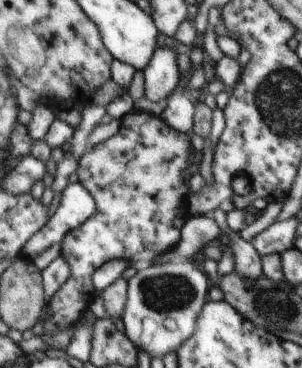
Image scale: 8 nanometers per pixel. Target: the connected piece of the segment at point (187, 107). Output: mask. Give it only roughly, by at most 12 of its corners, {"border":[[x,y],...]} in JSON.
{"border":[[179,86],[160,117],[176,131],[192,130],[194,106]]}

